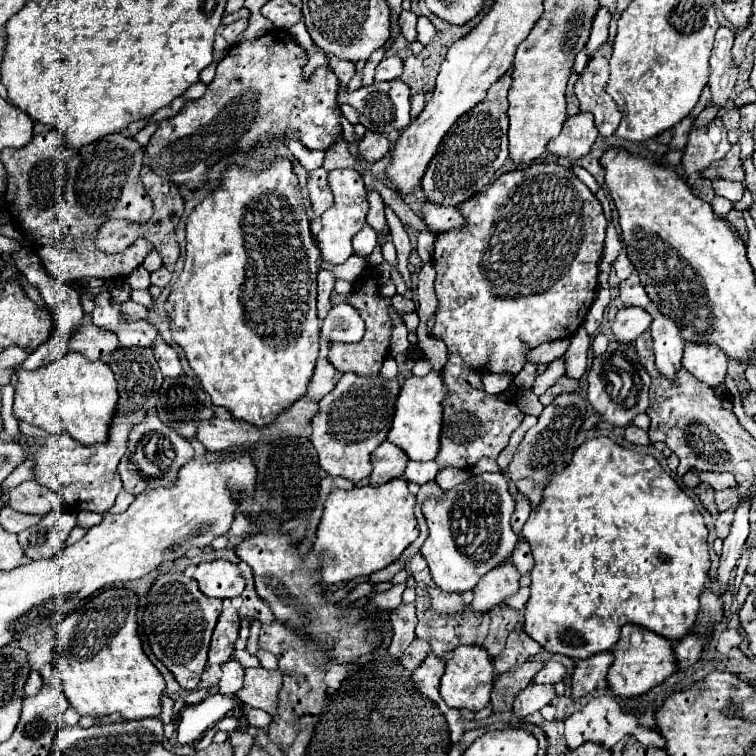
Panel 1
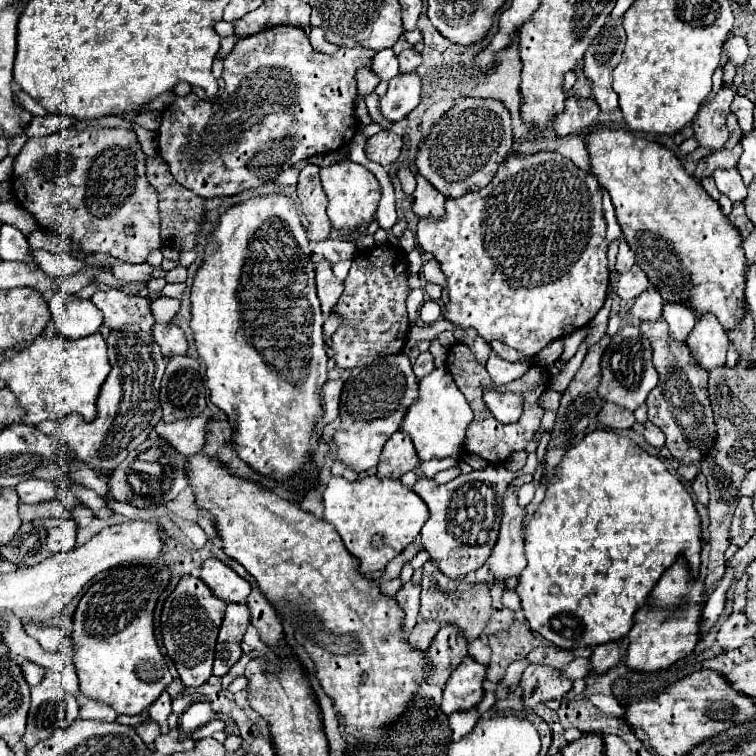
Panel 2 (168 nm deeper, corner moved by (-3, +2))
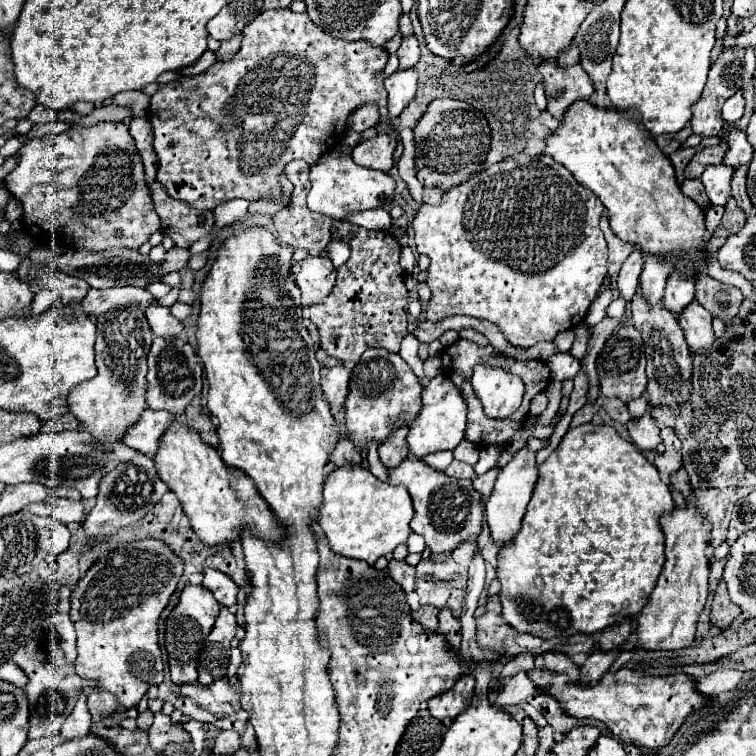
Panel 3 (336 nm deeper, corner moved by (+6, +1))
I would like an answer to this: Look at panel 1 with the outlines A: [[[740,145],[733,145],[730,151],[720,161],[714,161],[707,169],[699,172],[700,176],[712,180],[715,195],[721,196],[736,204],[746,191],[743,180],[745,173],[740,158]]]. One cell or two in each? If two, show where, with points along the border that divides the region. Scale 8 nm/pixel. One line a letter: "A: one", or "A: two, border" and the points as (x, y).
A: two, border (712, 180), (715, 178), (726, 178), (741, 182)

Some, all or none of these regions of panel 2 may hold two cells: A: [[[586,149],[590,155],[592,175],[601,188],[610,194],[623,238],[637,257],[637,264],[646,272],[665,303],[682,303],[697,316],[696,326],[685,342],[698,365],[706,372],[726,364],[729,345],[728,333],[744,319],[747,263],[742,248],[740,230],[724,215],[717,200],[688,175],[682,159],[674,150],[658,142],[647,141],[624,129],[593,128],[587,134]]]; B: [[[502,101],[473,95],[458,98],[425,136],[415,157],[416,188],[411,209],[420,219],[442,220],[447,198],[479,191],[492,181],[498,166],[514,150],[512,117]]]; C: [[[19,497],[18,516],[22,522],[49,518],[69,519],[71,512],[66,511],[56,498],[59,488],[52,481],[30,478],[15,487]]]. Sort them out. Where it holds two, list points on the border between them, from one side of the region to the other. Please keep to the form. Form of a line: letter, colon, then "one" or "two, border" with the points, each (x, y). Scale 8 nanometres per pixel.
A: two, border (697, 318), (702, 314), (713, 314), (727, 333)
B: two, border (416, 173), (424, 176), (447, 197)
C: two, border (55, 498), (35, 504), (20, 503)

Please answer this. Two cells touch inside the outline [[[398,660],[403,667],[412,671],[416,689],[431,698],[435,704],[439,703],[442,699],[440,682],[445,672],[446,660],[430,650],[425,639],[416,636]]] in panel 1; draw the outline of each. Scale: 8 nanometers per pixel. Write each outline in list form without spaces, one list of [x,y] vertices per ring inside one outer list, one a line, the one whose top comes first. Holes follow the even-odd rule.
[[[415,636],[413,642],[407,646],[401,658],[398,659],[399,663],[413,672],[420,665],[420,662],[423,662],[424,658],[427,657],[429,650],[429,643],[425,639],[419,639]]]
[[[433,650],[424,658],[423,662],[412,672],[415,687],[424,693],[424,696],[431,698],[435,704],[441,701],[440,682],[445,672],[446,660],[439,657]]]

